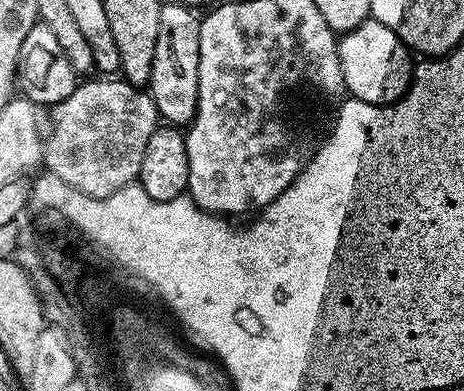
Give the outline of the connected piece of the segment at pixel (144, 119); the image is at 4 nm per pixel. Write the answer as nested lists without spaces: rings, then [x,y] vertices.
[[[97,78],[78,83],[77,89],[63,102],[52,105],[53,129],[44,137],[43,164],[52,175],[63,178],[71,187],[88,196],[110,196],[115,190],[126,188],[140,177],[143,150],[147,138],[159,127],[157,107],[145,88],[136,88],[124,78]]]

